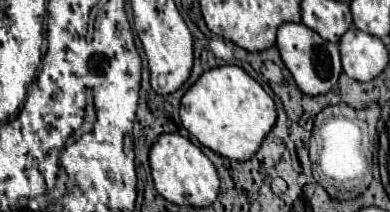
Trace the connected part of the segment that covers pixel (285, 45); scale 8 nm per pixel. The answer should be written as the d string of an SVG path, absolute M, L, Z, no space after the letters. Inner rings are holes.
M283 23L277 31L277 47L283 57L283 63L291 71L297 87L305 95L321 95L331 91L341 75L341 61L339 61L339 45L321 39L319 33L305 27L303 23Z

